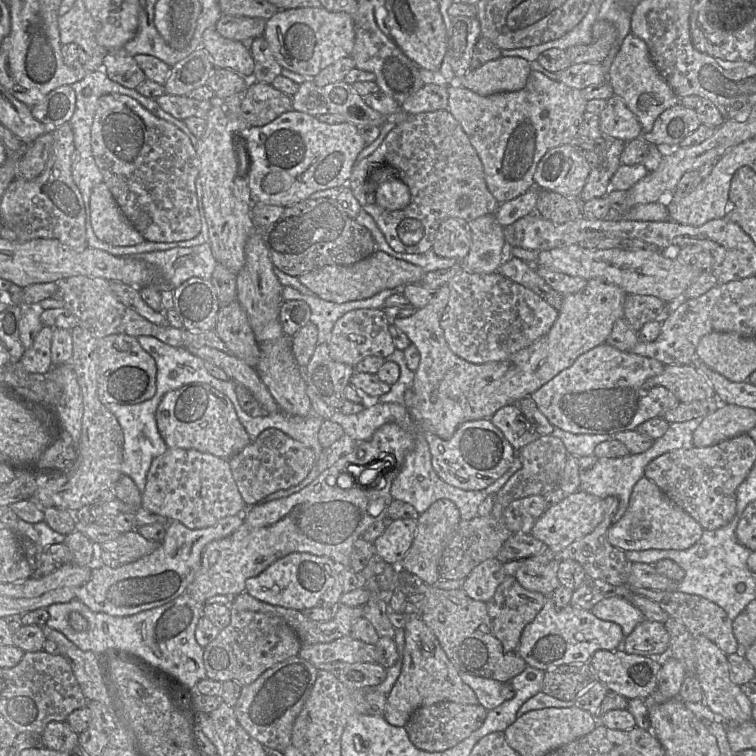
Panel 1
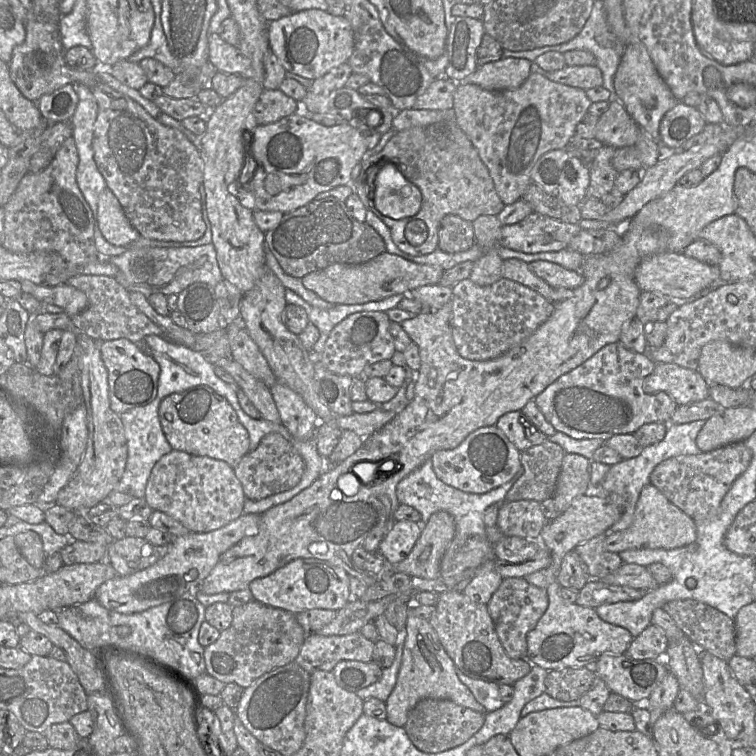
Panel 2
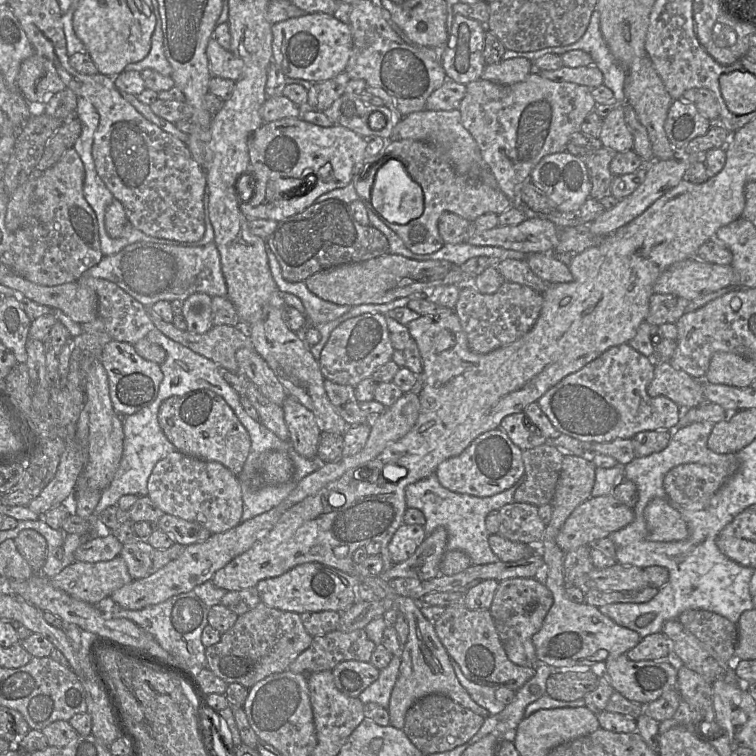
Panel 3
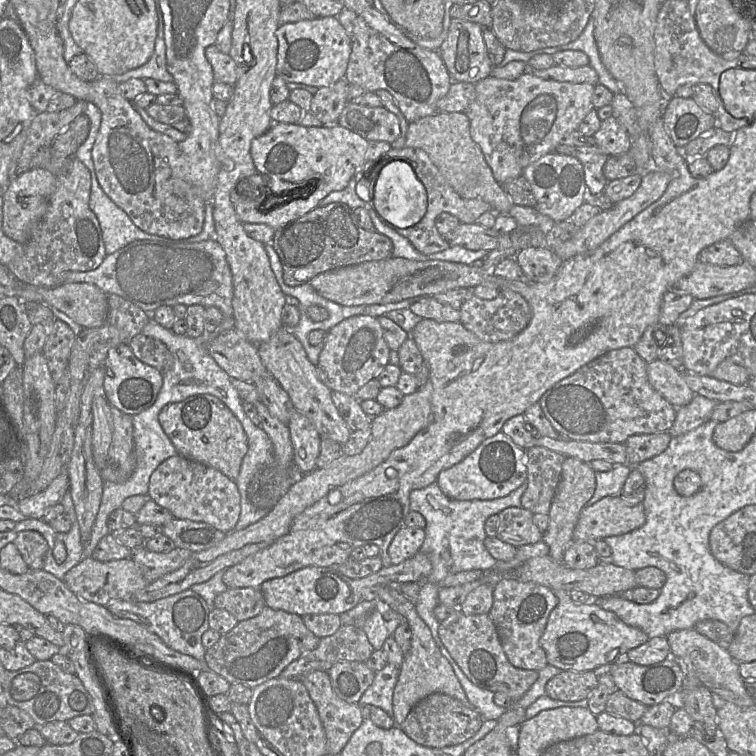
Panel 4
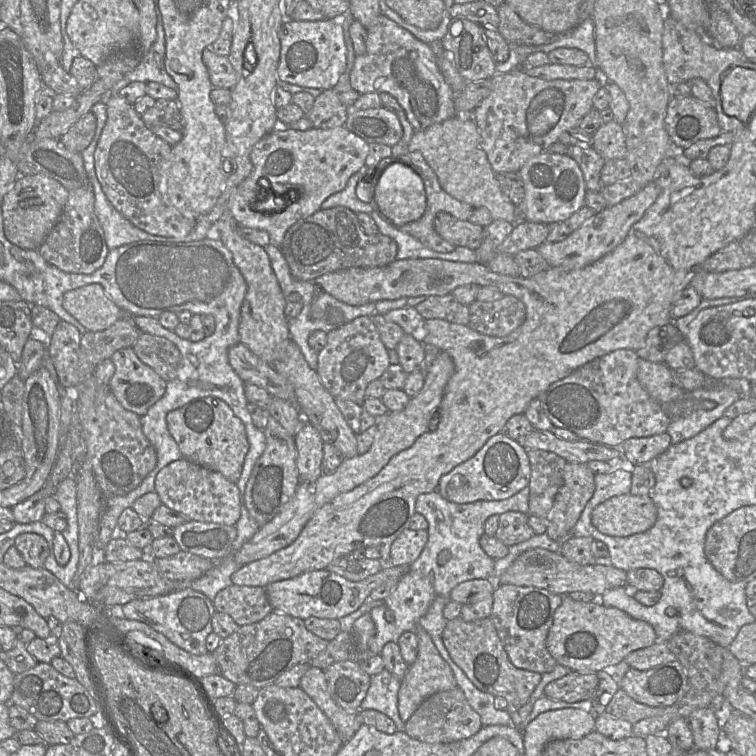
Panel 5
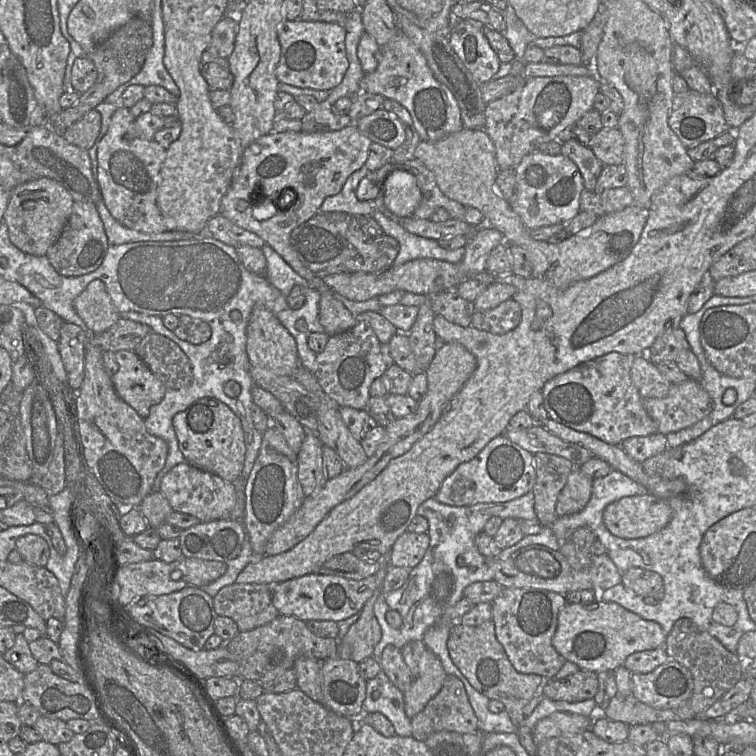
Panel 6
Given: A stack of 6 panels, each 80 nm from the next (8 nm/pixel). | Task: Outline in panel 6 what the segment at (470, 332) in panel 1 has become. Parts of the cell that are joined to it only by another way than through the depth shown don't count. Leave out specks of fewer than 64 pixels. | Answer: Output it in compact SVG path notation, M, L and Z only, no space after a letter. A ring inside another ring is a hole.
M513 298L485 311L475 311L471 326L493 334L505 334L517 327L522 318L522 307Z

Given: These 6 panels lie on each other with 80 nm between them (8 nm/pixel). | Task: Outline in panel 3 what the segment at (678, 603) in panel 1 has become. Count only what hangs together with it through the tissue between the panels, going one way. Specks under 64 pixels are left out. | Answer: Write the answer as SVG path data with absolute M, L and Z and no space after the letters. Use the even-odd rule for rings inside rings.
M702 609L682 612L677 620L700 641L710 646L724 661L734 656L737 624L727 618Z

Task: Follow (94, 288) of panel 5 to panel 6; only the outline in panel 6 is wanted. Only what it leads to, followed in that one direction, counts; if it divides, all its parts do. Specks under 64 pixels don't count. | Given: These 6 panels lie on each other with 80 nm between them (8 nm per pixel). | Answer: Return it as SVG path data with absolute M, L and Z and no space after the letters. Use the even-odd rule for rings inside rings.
M98 279L90 282L74 299L73 307L92 335L109 330L122 317L111 300L105 284Z

